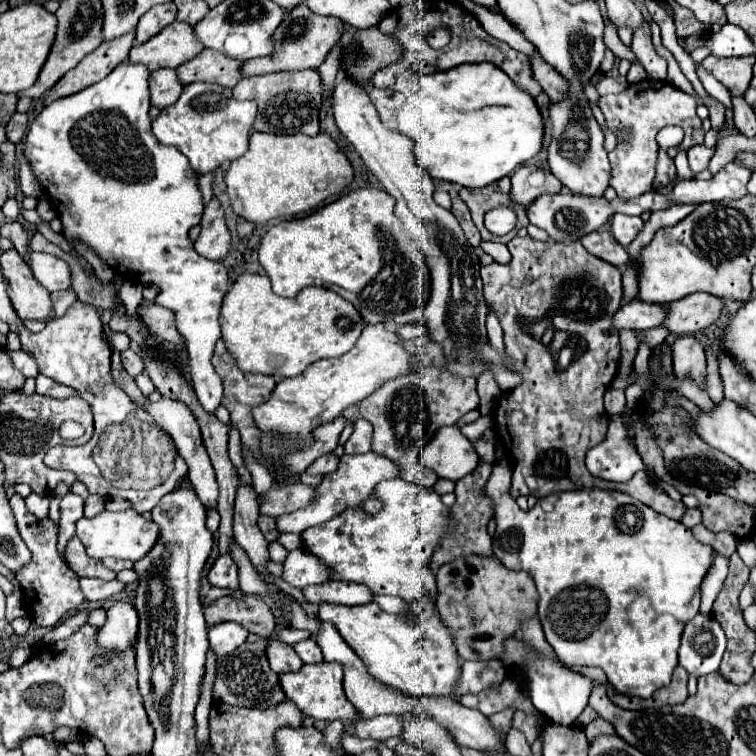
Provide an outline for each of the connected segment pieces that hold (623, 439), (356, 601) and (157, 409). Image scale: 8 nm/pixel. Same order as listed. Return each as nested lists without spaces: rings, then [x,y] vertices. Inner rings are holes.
[[[621,415],[609,421],[607,439],[587,453],[587,469],[607,481],[629,481],[633,473],[645,469],[637,449],[629,443]]]
[[[331,581],[319,587],[317,585],[305,587],[303,593],[311,603],[329,601],[341,605],[365,605],[373,601],[373,593],[369,587],[359,583],[347,583],[347,581]]]
[[[161,397],[159,401],[151,401],[151,399],[145,399],[145,411],[171,435],[171,439],[175,441],[177,449],[179,449],[179,455],[187,461],[189,465],[189,481],[197,493],[197,497],[201,499],[201,503],[205,507],[215,507],[217,505],[217,481],[215,481],[215,471],[211,467],[211,461],[209,461],[209,455],[203,447],[203,441],[201,441],[201,431],[199,431],[199,423],[195,419],[195,415],[191,413],[191,409],[177,401],[177,399],[165,399]]]

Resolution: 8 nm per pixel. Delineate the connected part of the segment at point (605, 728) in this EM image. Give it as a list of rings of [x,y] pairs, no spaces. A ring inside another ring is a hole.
[[[597,717],[597,719],[593,719],[589,725],[585,725],[583,731],[585,731],[585,735],[587,735],[589,741],[593,741],[593,739],[599,737],[599,735],[615,735],[613,725],[609,725],[609,723],[607,723],[605,719],[601,719],[601,717]]]

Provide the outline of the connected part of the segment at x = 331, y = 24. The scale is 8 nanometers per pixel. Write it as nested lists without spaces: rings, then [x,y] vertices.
[[[297,5],[293,11],[289,11],[289,17],[281,23],[281,29],[273,35],[275,39],[275,51],[269,57],[259,57],[253,61],[245,61],[243,65],[243,77],[263,75],[263,73],[277,73],[277,71],[297,71],[297,69],[315,69],[319,67],[329,51],[339,45],[339,39],[343,35],[345,23],[337,17],[319,17],[311,13],[307,5]]]

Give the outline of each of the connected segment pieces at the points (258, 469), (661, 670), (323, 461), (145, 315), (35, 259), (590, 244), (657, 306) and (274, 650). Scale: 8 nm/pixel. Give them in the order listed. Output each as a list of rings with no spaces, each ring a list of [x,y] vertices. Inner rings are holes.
[[[245,448],[241,450],[243,463],[250,472],[254,490],[258,495],[267,492],[273,485],[273,477],[267,468],[263,467]]]
[[[499,459],[493,467],[493,473],[487,481],[487,495],[495,501],[495,519],[497,519],[497,531],[493,535],[493,555],[507,567],[507,569],[515,569],[515,571],[527,571],[539,591],[539,619],[545,631],[545,637],[549,641],[549,645],[555,649],[557,657],[567,663],[567,665],[589,665],[589,667],[601,667],[609,679],[609,683],[625,695],[635,695],[635,697],[651,697],[657,689],[669,685],[671,681],[671,673],[677,667],[677,649],[679,649],[679,639],[681,639],[681,629],[687,621],[687,607],[695,595],[695,591],[699,591],[699,585],[703,581],[703,577],[707,575],[711,563],[713,563],[713,547],[699,543],[691,529],[687,529],[681,521],[673,521],[657,511],[653,511],[651,507],[643,505],[641,501],[635,501],[633,497],[619,493],[619,491],[607,491],[607,489],[581,489],[581,491],[565,491],[555,496],[555,499],[550,501],[550,496],[539,499],[535,507],[529,511],[521,511],[519,505],[511,499],[509,495],[509,483],[511,483],[511,469],[507,459]],[[625,505],[633,505],[637,507],[637,511],[643,517],[641,529],[633,535],[621,533],[621,529],[615,523],[615,513],[617,509],[625,507]]]
[[[329,453],[329,455],[325,455],[325,457],[319,457],[319,459],[307,469],[307,473],[309,473],[309,475],[325,475],[325,473],[335,471],[337,465],[339,465],[339,459],[337,459],[333,453]]]
[[[147,303],[141,305],[137,309],[137,313],[141,313],[141,321],[145,321],[145,325],[157,333],[163,341],[173,343],[173,347],[185,351],[185,341],[183,337],[177,333],[177,325],[175,325],[175,315],[171,309],[159,307],[155,303]]]
[[[31,253],[29,265],[35,279],[49,291],[71,287],[71,271],[63,259],[49,253]]]
[[[609,231],[589,233],[587,237],[581,239],[581,243],[583,243],[583,247],[585,247],[589,253],[605,259],[607,263],[613,263],[615,267],[625,265],[625,263],[629,261],[629,255],[627,255],[625,247],[621,247]]]
[[[631,301],[621,305],[615,313],[615,327],[621,329],[635,329],[645,331],[659,327],[667,317],[667,307],[663,303],[647,303],[647,301]]]
[[[271,637],[267,647],[265,647],[269,665],[275,673],[289,673],[301,669],[303,661],[297,657],[297,653],[291,649],[291,645],[279,641],[277,637]]]

